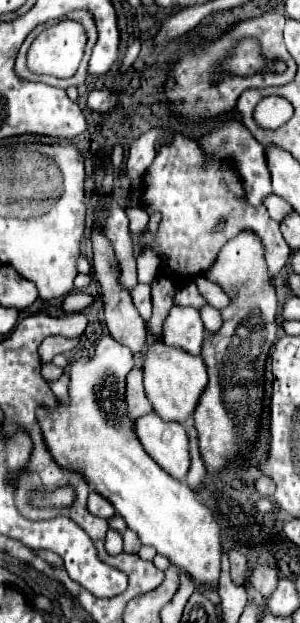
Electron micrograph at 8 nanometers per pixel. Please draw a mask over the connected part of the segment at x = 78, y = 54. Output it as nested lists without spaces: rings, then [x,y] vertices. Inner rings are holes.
[[[62,20],[44,30],[28,50],[28,70],[32,74],[48,74],[70,78],[76,74],[86,46],[86,32],[78,22]]]

